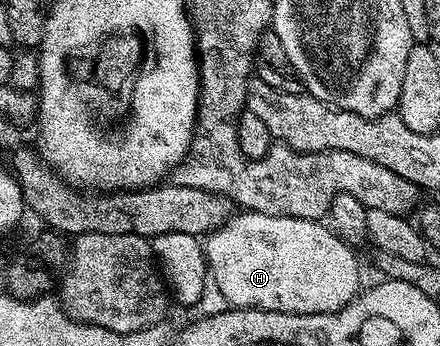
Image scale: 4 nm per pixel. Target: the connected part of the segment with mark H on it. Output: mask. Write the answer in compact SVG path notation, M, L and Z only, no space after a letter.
M241 210L230 216L222 228L216 228L204 237L203 247L212 283L223 290L223 298L227 298L227 302L234 308L258 308L291 314L337 312L350 304L363 288L361 268L353 253L356 251L331 227L315 220Z

